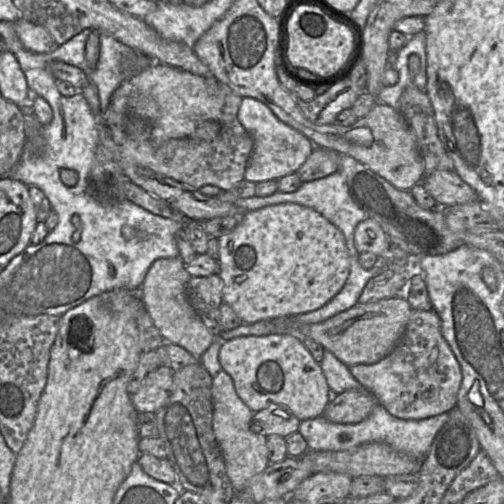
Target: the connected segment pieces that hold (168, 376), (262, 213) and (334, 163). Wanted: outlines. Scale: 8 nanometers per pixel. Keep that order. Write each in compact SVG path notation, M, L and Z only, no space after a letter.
M161 365L147 375L141 388L131 395L140 414L155 415L164 406L172 391L173 374L169 365Z
M282 203L266 206L254 211L244 212L237 226L229 233L218 238L219 261L218 275L223 281L223 302L234 310L244 324L254 324L260 321L280 317L291 317L313 312L327 304L343 288L350 270L350 257L343 233L322 214L316 210L295 203Z
M323 147L313 152L296 172L303 183L329 176L339 170L339 153Z

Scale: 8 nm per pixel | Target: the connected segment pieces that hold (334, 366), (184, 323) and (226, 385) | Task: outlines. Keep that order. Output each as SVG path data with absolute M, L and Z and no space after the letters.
M324 349L320 366L332 395L337 395L347 390L361 390L364 388L352 376L349 367L326 349Z
M180 257L160 258L148 269L139 293L147 313L164 342L177 344L200 358L216 337L205 326L187 297L186 287L190 278L187 265Z
M224 370L213 378L213 431L225 460L227 475L236 494L244 491L249 480L269 464L267 437L255 428L254 412L239 398L231 376Z

